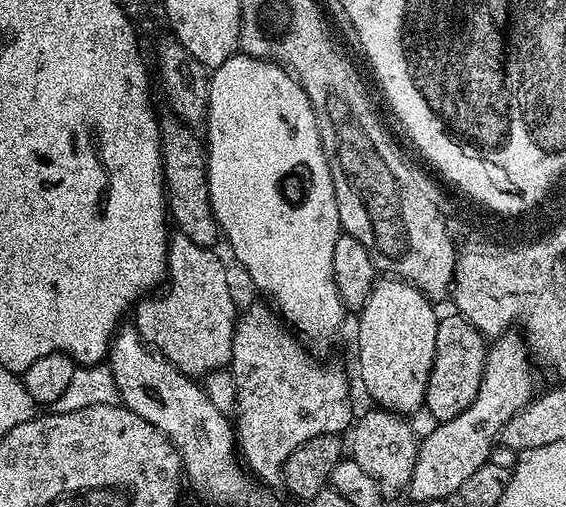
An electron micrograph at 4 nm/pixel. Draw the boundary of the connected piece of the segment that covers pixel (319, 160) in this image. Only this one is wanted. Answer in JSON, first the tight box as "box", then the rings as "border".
{"box":[206,54,346,344],"border":[[[243,54],[231,56],[226,62],[222,62],[222,66],[214,69],[208,81],[207,128],[206,155],[208,157],[210,202],[214,206],[216,220],[220,223],[223,239],[225,241],[228,239],[228,244],[232,247],[232,252],[236,255],[237,262],[248,271],[248,276],[252,279],[253,286],[260,292],[268,292],[269,297],[267,296],[267,299],[274,305],[277,313],[305,341],[313,340],[314,343],[320,344],[323,340],[334,339],[336,331],[343,326],[344,315],[346,315],[344,303],[338,294],[338,286],[334,282],[334,242],[338,242],[338,238],[342,235],[342,229],[340,226],[340,215],[338,214],[338,202],[334,194],[334,178],[330,174],[328,159],[318,134],[318,122],[314,118],[314,110],[310,106],[310,98],[306,98],[304,87],[296,81],[295,76],[283,64],[270,60],[259,60],[253,56],[245,56]]]}

